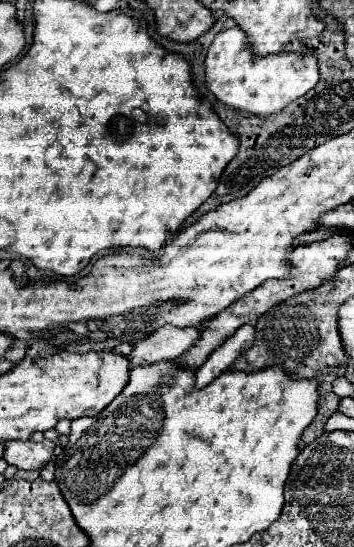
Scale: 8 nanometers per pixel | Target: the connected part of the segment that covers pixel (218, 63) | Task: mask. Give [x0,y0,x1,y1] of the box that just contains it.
[204,27,320,115]

